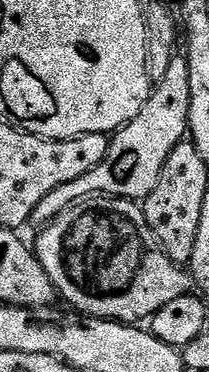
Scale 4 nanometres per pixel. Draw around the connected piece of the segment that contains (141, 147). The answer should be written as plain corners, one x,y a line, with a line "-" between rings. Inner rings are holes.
176,54
173,62
169,62
169,70
165,70
165,78
154,85
151,96
145,102
141,114
123,125
110,137
107,146
107,157
89,174
81,174
73,182
65,182
57,186
41,202
30,218
32,225
46,226
56,220
70,204
78,204
80,200
92,196
120,196
122,200
142,202
157,186
157,178
161,178
161,166
165,166
165,158
169,158
173,146
184,143
188,135
189,122
189,66
187,57

